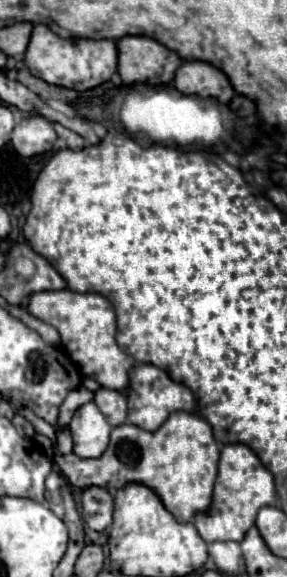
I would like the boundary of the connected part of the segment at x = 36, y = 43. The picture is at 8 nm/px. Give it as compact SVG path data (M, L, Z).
M34 25L24 61L34 77L40 77L50 85L88 91L110 81L110 77L118 71L118 45L112 39L62 39L50 27Z

